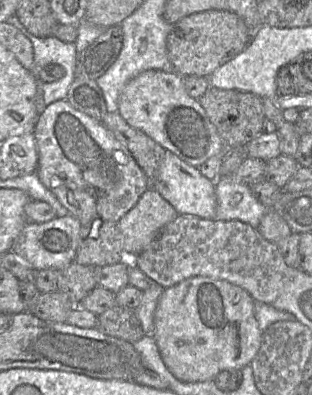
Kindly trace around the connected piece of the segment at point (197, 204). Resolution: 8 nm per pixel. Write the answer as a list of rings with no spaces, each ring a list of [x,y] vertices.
[[[166,151],[152,181],[152,186],[179,215],[191,215],[214,220],[217,209],[216,180],[204,177],[199,168],[194,167],[170,151]]]

